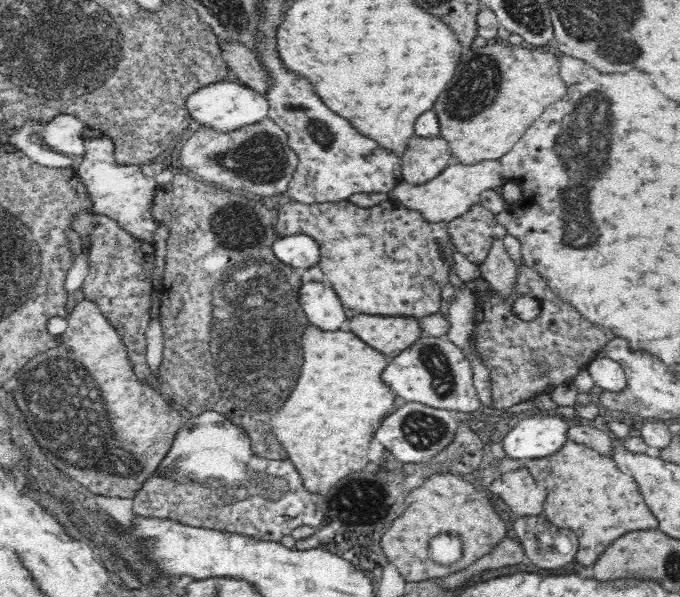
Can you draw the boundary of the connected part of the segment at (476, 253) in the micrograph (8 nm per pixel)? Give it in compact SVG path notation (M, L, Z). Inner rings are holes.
M480 203L448 223L447 228L456 251L479 266L486 261L493 241L507 235L503 226L497 224L495 214Z

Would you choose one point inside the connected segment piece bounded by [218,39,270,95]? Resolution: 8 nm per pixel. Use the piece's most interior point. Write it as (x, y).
(242, 61)

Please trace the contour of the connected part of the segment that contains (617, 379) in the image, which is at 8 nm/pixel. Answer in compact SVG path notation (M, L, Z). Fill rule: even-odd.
M598 357L588 364L592 380L596 386L610 392L620 392L627 383L621 364L607 357Z

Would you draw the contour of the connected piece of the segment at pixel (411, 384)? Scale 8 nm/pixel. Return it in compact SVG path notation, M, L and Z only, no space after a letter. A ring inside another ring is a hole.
M423 334L412 346L409 346L403 351L404 352L402 352L400 356L396 356L396 358L388 364L388 368L382 372L384 384L388 384L402 400L427 404L432 408L456 410L462 417L480 413L479 410L484 408L472 384L472 366L466 359L462 349L457 347L452 341Z

